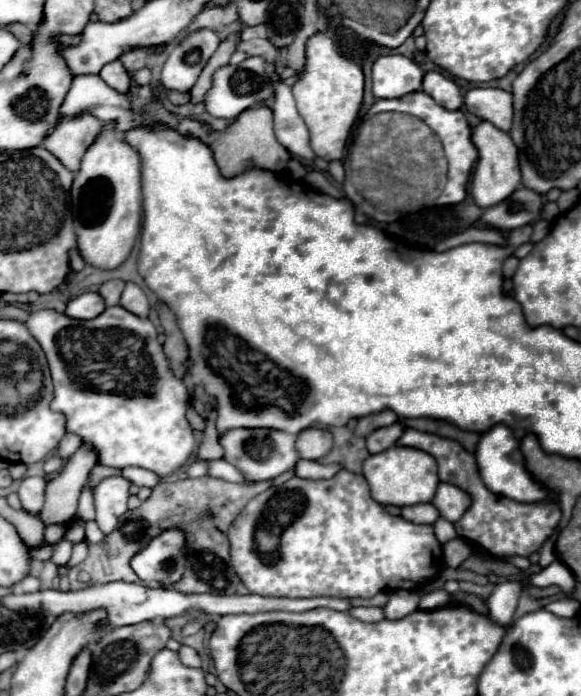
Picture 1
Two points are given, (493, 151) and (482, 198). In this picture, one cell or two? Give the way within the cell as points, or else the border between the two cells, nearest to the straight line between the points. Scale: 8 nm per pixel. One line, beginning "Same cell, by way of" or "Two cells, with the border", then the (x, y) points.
Same cell, by way of (479, 191)

